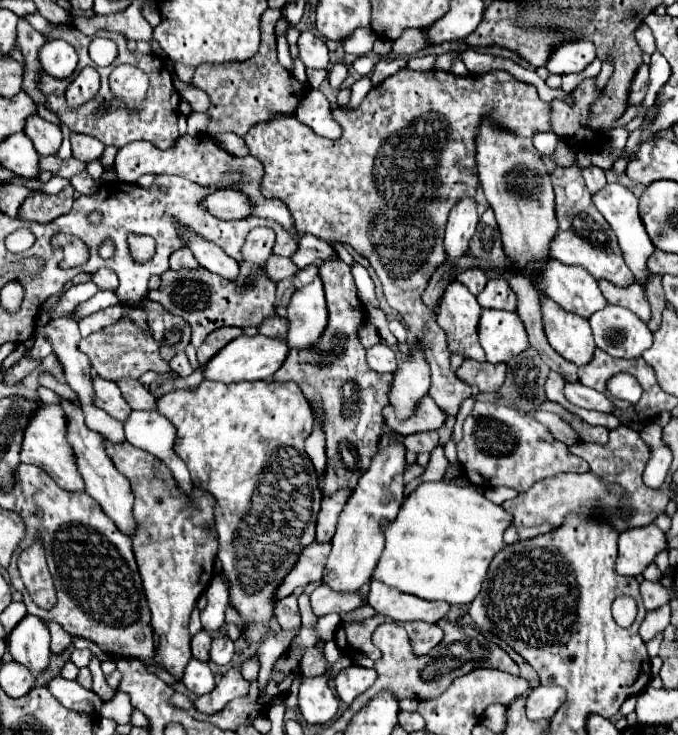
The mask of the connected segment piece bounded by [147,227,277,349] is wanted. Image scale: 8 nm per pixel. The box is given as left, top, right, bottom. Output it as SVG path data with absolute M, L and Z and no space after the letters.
M269 227L251 229L245 245L241 249L243 259L239 261L239 277L235 281L223 281L217 273L207 269L181 269L181 271L165 271L161 275L163 283L157 291L149 291L147 299L159 301L165 309L175 315L181 315L191 325L191 345L197 349L205 337L219 327L259 327L265 319L277 317L275 311L275 293L277 283L273 283L263 265L273 255L275 233Z

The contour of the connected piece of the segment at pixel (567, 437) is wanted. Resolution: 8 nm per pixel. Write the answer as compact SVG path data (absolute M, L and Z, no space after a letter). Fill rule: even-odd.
M535 411L535 413L527 413L529 417L535 417L539 423L543 423L559 441L567 443L567 445L575 445L581 443L577 431L573 431L559 415L555 413L547 413L547 411Z

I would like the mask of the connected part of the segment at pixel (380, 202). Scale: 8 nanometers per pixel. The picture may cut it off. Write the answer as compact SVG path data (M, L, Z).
M405 67L387 77L379 87L371 89L359 109L333 109L333 119L343 129L341 137L335 141L319 137L311 127L303 125L293 115L287 117L285 113L273 113L271 121L253 125L245 137L249 153L265 165L261 193L265 197L285 201L295 219L297 233L311 233L327 243L347 243L359 255L369 259L383 283L387 303L401 313L413 337L423 341L431 369L429 395L449 415L457 415L461 401L471 397L471 387L451 369L447 335L439 327L437 317L429 315L429 309L421 301L421 293L433 271L443 263L443 233L451 205L463 195L475 195L475 129L483 113L491 113L491 117L495 117L505 129L513 129L523 137L533 137L537 131L551 129L547 103L539 99L535 85L521 83L507 71L457 77L445 71L419 73Z

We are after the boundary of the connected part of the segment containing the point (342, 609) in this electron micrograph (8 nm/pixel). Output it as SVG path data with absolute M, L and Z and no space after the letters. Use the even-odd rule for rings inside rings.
M321 585L311 593L311 609L315 617L323 617L327 613L347 613L357 609L359 605L361 605L361 597L357 593L349 593L349 595L335 593L327 585Z

